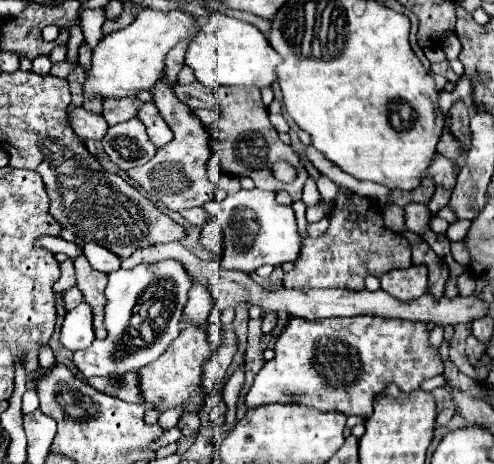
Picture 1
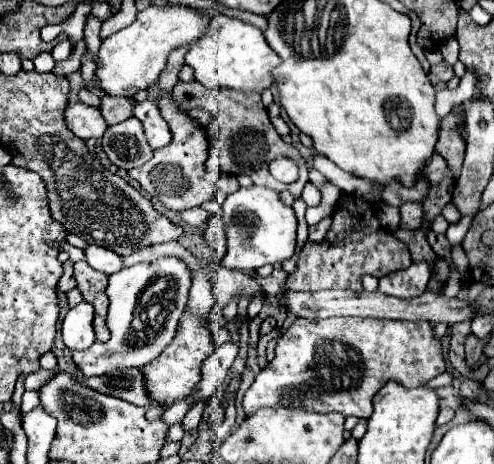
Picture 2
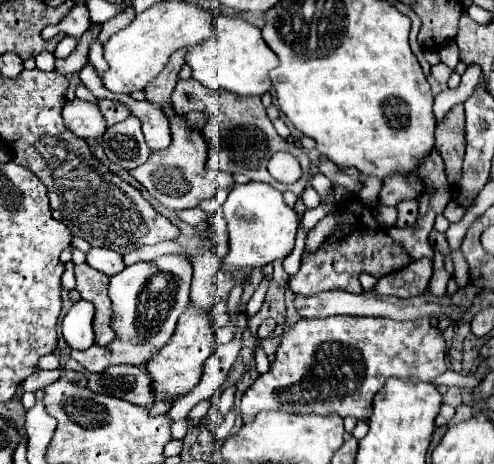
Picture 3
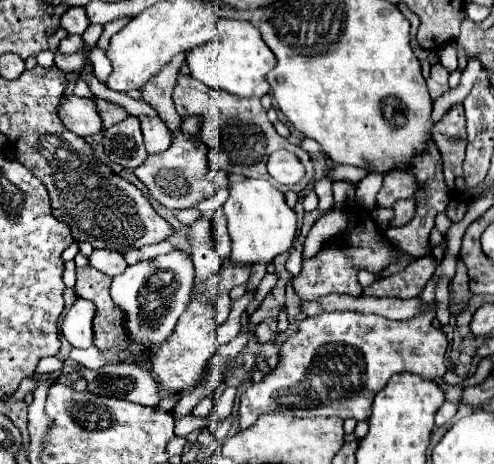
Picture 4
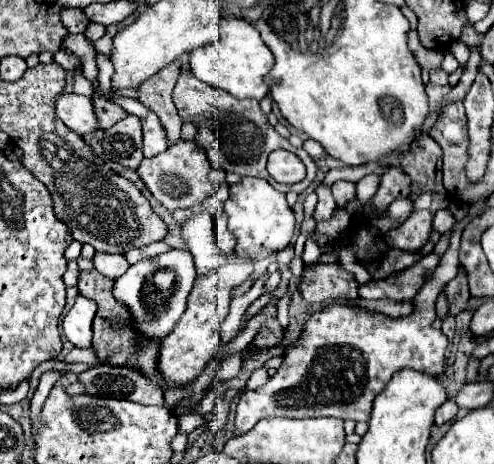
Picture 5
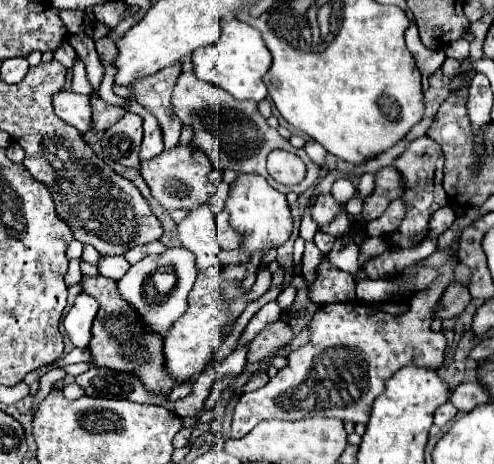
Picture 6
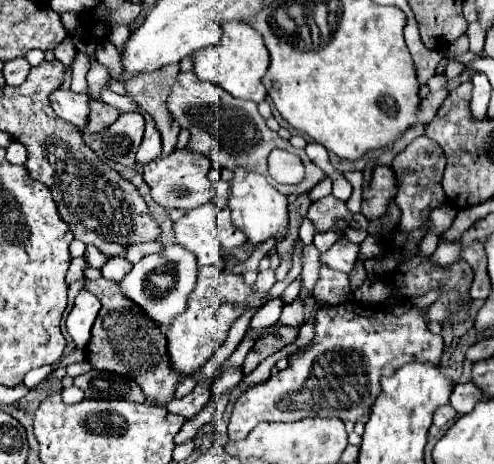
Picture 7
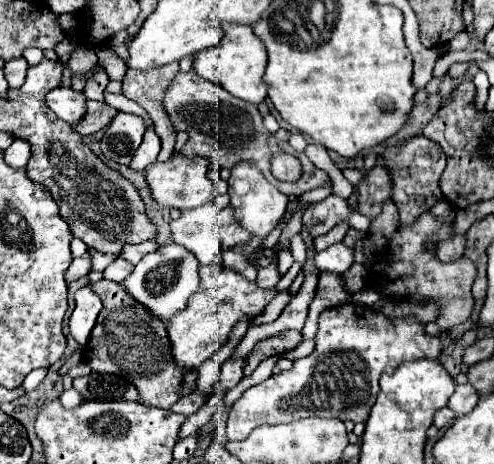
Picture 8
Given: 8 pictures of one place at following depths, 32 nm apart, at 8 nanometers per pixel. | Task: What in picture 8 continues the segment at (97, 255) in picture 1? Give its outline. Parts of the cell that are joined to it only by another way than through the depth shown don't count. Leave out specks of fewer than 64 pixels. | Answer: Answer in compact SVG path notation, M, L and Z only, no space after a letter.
M116 258L116 260L104 270L104 278L122 284L132 272L134 272L134 266L132 266L132 264L128 264L124 258Z

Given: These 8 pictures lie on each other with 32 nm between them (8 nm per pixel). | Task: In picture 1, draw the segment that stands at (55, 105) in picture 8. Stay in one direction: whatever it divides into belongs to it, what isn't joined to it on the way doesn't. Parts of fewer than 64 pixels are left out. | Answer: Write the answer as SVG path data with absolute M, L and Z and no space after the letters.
M70 106L68 122L70 122L70 128L76 132L76 136L86 138L86 140L90 140L90 138L102 140L106 134L106 128L108 128L102 114L90 112L84 106Z

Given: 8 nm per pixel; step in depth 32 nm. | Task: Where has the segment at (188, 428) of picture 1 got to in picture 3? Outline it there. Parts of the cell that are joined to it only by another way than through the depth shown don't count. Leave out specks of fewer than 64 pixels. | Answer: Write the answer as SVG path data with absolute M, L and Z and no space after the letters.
M202 400L202 402L198 402L198 404L192 408L192 412L188 414L188 418L196 424L198 420L202 420L202 418L208 414L210 406L212 406L212 400Z

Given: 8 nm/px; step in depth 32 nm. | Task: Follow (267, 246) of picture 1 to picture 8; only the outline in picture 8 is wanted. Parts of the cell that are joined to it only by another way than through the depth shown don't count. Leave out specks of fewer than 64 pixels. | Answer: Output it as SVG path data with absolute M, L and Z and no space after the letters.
M242 160L230 170L228 178L228 194L230 194L230 204L234 206L236 220L244 224L244 228L252 230L254 236L268 236L274 226L280 222L280 218L286 212L288 206L288 196L282 194L274 184L270 184L264 174L256 168L254 160Z

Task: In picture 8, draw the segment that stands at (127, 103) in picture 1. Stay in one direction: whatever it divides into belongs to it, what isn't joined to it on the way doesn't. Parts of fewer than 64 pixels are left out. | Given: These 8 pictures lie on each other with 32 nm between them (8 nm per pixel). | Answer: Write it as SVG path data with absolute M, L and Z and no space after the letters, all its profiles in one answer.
M86 100L86 114L80 122L72 124L74 132L78 132L80 136L86 134L94 134L98 130L102 130L112 118L114 118L116 110L104 102L94 102L94 100Z

